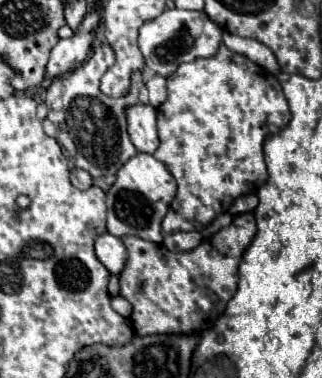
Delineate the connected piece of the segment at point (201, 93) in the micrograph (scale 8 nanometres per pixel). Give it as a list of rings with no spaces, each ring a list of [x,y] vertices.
[[[221,46],[219,56],[181,64],[167,78],[167,100],[157,108],[157,132],[161,144],[153,156],[161,160],[177,180],[177,196],[169,204],[161,230],[165,234],[177,230],[203,230],[217,214],[227,212],[235,198],[257,192],[267,180],[263,140],[287,126],[289,120],[291,112],[277,78],[263,70],[247,70],[245,62],[239,62],[239,58],[225,46]]]

